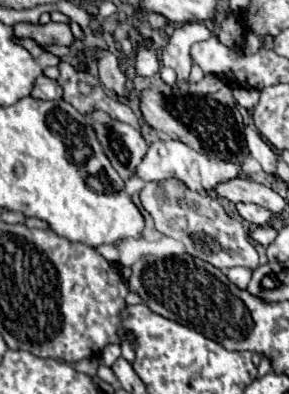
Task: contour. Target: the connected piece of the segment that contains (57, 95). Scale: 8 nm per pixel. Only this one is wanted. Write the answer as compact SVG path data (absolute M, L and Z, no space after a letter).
M42 75L34 83L32 97L38 97L38 99L62 99L62 89L60 89L60 85L56 81Z

